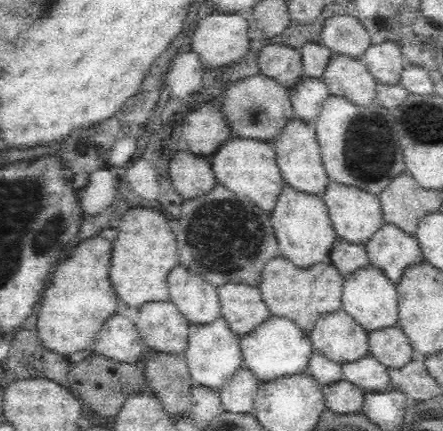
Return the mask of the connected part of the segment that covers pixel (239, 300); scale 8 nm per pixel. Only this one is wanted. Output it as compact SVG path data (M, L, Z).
M225 283L216 286L216 291L219 297L221 317L228 322L230 329L239 336L253 330L254 327L271 316L266 304L262 301L258 286L249 286L243 283Z

